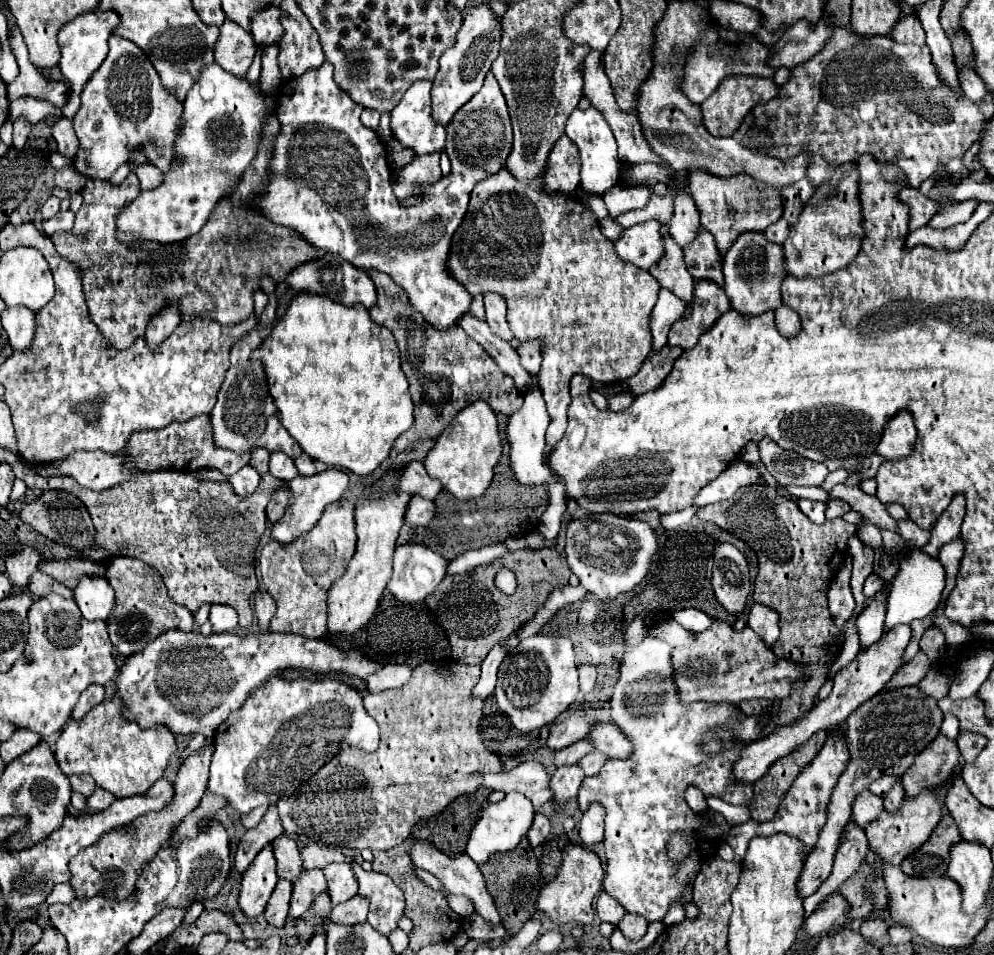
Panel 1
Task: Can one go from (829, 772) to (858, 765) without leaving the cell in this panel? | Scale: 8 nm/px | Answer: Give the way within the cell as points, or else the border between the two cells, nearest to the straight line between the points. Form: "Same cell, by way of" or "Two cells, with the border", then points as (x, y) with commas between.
Two cells, with the border (823, 827), (827, 821), (826, 809), (831, 794), (839, 778), (847, 769), (850, 760), (850, 750), (849, 747), (846, 747), (845, 731), (841, 728)

